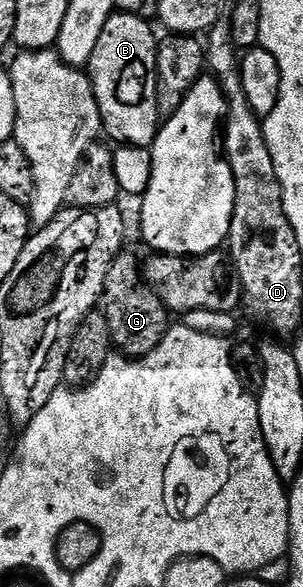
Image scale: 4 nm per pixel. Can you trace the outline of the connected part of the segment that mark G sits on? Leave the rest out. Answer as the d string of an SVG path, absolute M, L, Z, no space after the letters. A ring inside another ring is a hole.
M121 251L116 261L110 266L110 274L106 274L104 283L103 303L108 308L103 309L106 322L110 326L110 334L115 351L129 358L143 358L150 354L162 342L170 327L168 308L158 298L154 289L142 286L142 264L138 259ZM141 284L141 288L140 288Z

